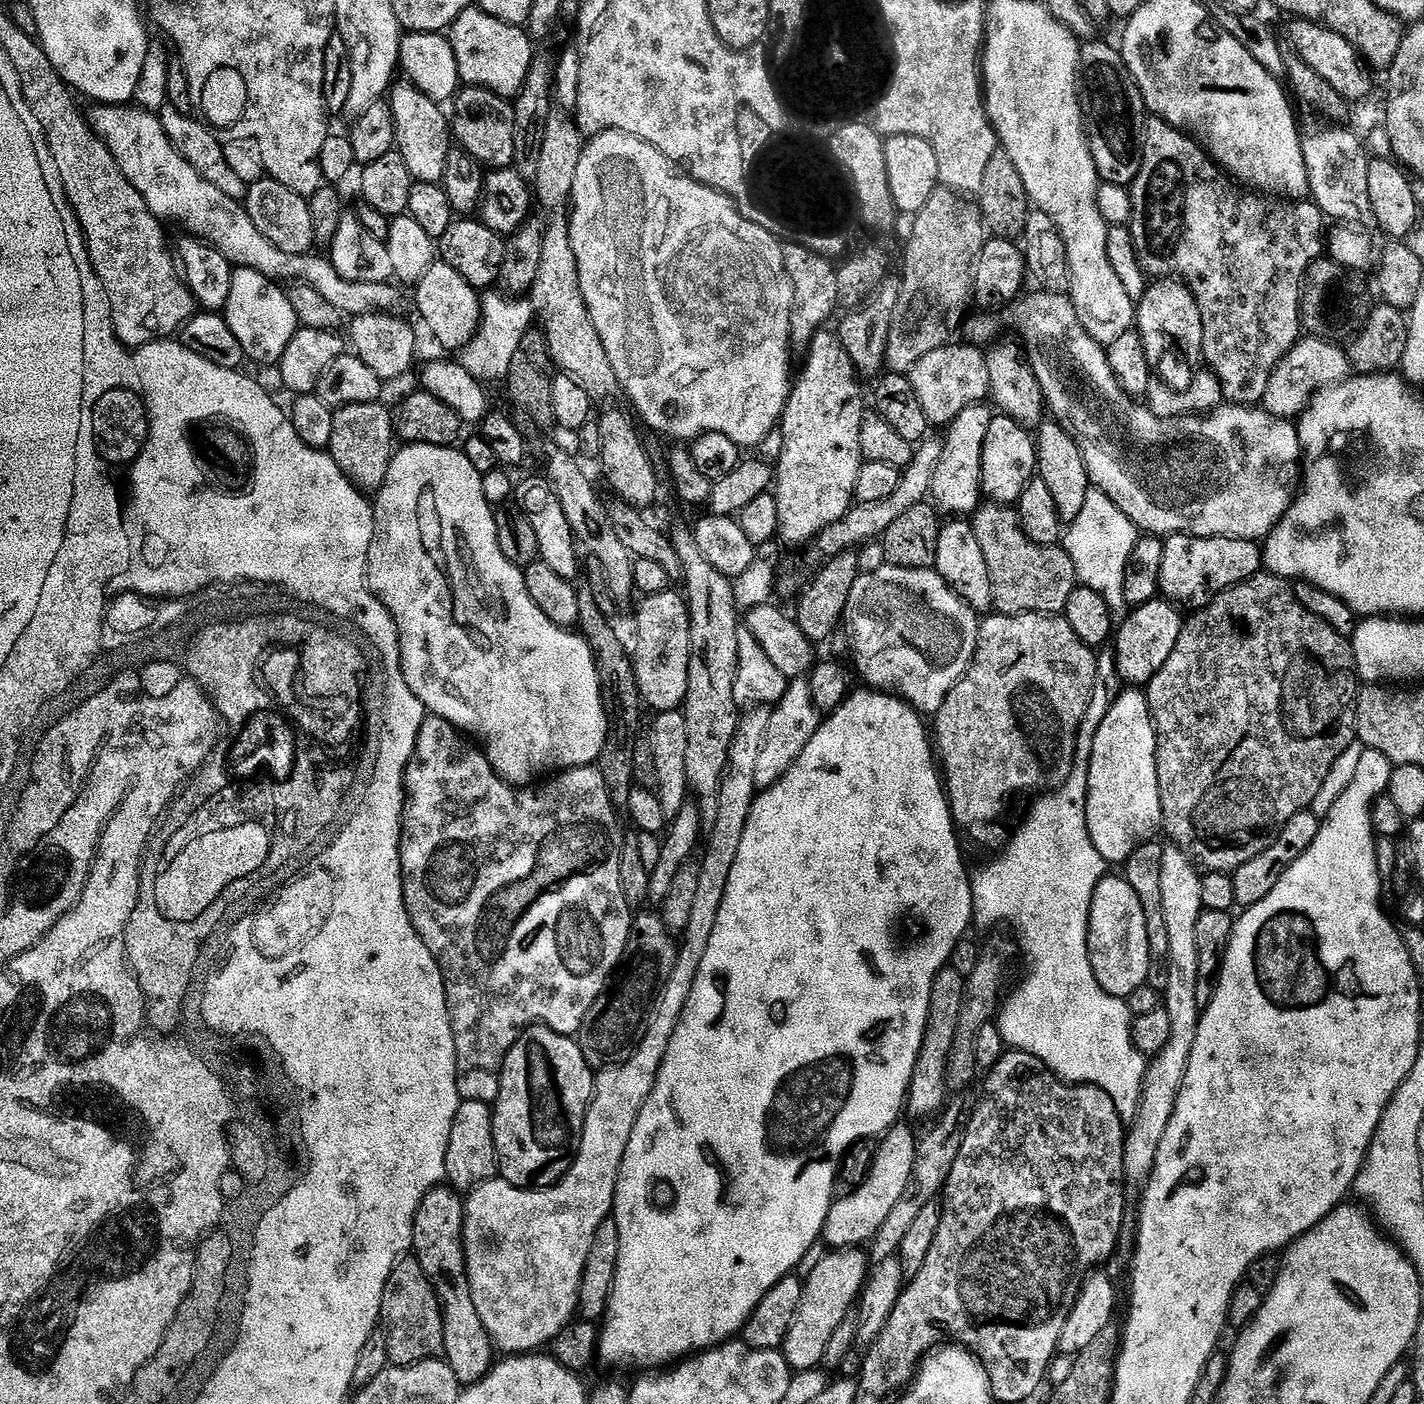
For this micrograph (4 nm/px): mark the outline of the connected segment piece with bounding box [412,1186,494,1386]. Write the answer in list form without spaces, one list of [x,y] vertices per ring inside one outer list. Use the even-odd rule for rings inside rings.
[[[437,1186],[432,1188],[422,1198],[422,1202],[416,1211],[414,1226],[412,1227],[412,1252],[416,1260],[422,1266],[436,1293],[440,1295],[440,1305],[444,1309],[444,1351],[448,1364],[454,1370],[454,1374],[461,1385],[471,1386],[484,1379],[494,1367],[492,1352],[494,1345],[492,1336],[482,1326],[482,1318],[478,1318],[478,1310],[474,1306],[474,1298],[468,1281],[468,1263],[464,1260],[464,1205],[461,1193],[448,1186]]]

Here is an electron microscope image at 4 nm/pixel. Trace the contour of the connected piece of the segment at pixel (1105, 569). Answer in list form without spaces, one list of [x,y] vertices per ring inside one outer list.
[[[1093,488],[1089,489],[1081,513],[1073,524],[1069,525],[1064,536],[1062,547],[1070,554],[1070,562],[1074,562],[1077,581],[1083,587],[1102,594],[1108,607],[1116,614],[1123,613],[1126,608],[1124,603],[1126,562],[1130,562],[1130,554],[1139,537],[1140,532],[1136,524],[1118,510],[1117,504],[1108,495]]]

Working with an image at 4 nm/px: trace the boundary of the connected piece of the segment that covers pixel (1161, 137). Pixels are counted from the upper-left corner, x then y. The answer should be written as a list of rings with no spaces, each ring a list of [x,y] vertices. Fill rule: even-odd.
[[[1159,118],[1149,119],[1146,125],[1143,153],[1140,173],[1136,181],[1130,186],[1132,193],[1132,223],[1130,229],[1140,265],[1149,277],[1179,278],[1195,296],[1198,306],[1201,308],[1202,326],[1205,327],[1203,359],[1211,372],[1220,380],[1223,399],[1236,406],[1259,405],[1266,394],[1268,378],[1272,375],[1272,371],[1276,369],[1280,359],[1296,345],[1296,341],[1301,339],[1300,297],[1302,285],[1304,277],[1308,274],[1308,268],[1315,260],[1321,259],[1325,255],[1326,229],[1324,230],[1324,224],[1326,225],[1326,217],[1314,202],[1285,202],[1283,199],[1269,198],[1264,194],[1243,196],[1240,193],[1242,191],[1241,185],[1229,179],[1220,165],[1208,155],[1207,151],[1193,137]]]

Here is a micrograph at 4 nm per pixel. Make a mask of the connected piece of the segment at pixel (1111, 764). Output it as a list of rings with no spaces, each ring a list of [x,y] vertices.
[[[1124,690],[1113,699],[1110,710],[1098,726],[1092,743],[1092,761],[1088,764],[1088,809],[1086,822],[1088,833],[1102,858],[1109,865],[1123,865],[1138,850],[1138,846],[1153,843],[1164,827],[1162,802],[1158,790],[1156,769],[1156,727],[1152,725],[1152,711],[1148,709],[1148,697],[1140,690]]]

